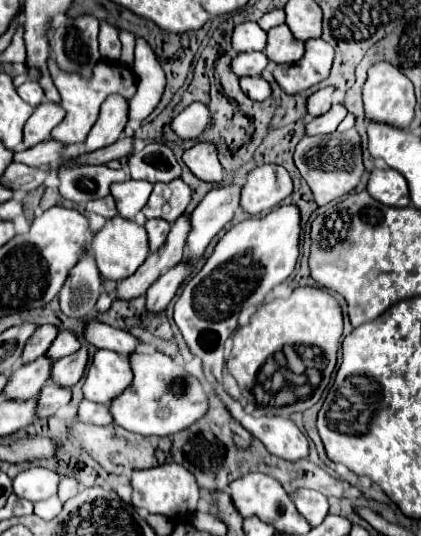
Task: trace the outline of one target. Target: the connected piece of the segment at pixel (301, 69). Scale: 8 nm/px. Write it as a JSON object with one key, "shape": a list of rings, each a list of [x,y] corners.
{"shape":[[[309,39],[305,43],[305,55],[291,65],[277,65],[273,71],[275,81],[287,95],[297,95],[329,77],[333,61],[333,47],[323,39]]]}

